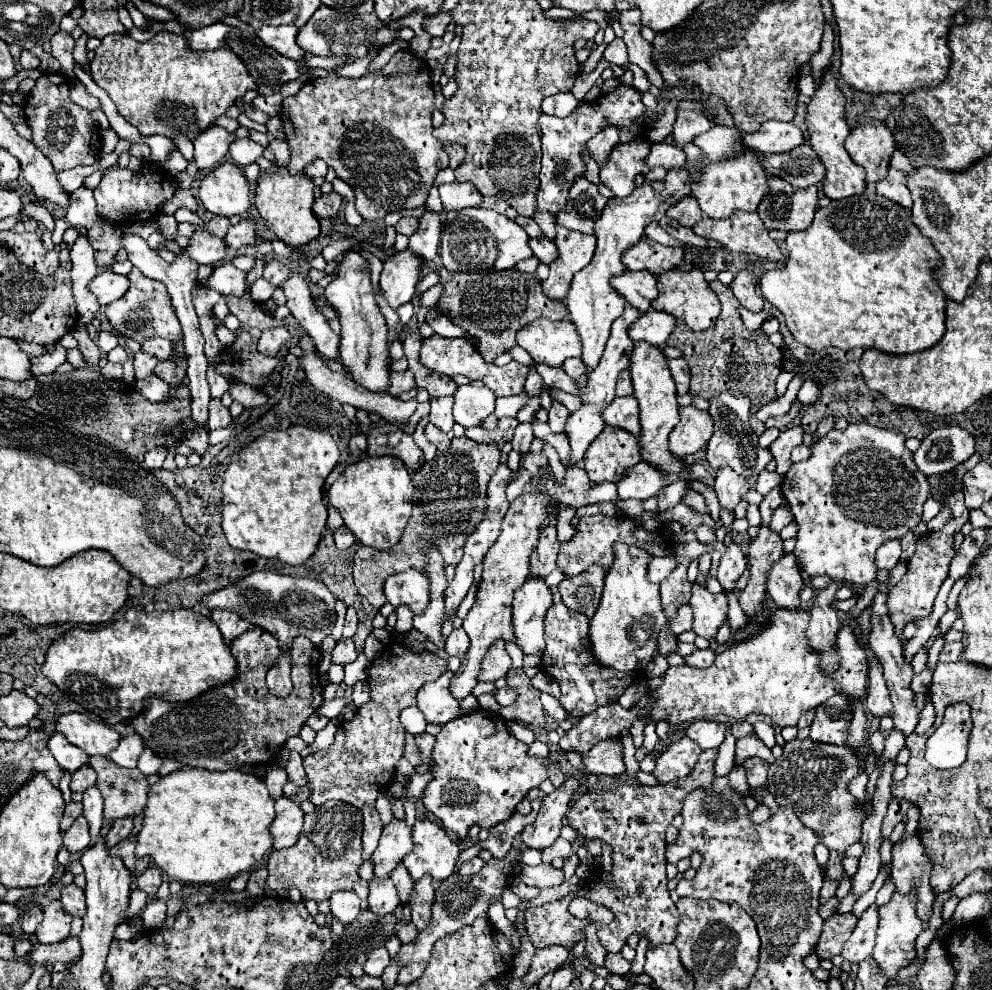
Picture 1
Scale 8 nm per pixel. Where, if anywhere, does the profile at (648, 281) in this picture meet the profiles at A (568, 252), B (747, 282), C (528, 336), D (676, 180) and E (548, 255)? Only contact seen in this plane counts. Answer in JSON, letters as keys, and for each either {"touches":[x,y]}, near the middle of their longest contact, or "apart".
{"A":"apart","B":"apart","C":"apart","D":{"touches":[615,289]},"E":"apart"}

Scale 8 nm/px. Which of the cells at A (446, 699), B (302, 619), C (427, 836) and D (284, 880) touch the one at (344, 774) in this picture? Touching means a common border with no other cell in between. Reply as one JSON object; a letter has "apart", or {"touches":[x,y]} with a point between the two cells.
{"A":{"touches":[427,682]},"B":"apart","C":"apart","D":{"touches":[349,804]}}

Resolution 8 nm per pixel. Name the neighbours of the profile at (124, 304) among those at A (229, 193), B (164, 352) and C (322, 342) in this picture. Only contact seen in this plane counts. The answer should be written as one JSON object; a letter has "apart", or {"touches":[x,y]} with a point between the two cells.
{"A":"apart","B":{"touches":[157,336]},"C":"apart"}

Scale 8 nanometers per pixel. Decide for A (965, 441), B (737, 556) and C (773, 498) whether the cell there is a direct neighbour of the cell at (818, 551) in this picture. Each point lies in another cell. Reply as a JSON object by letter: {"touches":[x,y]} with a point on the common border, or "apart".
{"A":{"touches":[917,466]},"B":"apart","C":{"touches":[782,493]}}

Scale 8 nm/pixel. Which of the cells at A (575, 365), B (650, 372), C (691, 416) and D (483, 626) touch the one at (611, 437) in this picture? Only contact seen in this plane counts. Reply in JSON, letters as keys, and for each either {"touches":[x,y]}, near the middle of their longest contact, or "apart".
{"A":"apart","B":{"touches":[639,448]},"C":"apart","D":{"touches":[589,477]}}

